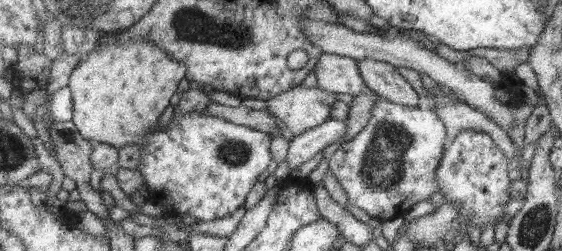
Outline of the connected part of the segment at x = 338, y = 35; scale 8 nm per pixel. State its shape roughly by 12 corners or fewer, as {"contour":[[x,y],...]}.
{"contour":[[305,20],[323,53],[427,74],[507,132],[494,86],[408,37]]}

